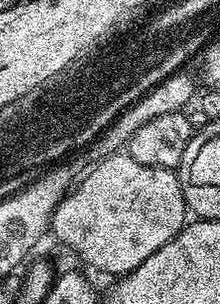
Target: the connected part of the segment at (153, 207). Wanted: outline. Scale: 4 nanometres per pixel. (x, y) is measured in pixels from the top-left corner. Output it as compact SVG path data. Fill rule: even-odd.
M126 152L110 154L99 159L97 166L77 181L65 194L58 208L52 213L51 233L64 246L69 246L82 261L96 270L111 276L123 276L132 273L146 260L146 256L154 256L162 244L174 240L174 236L186 225L186 207L184 193L180 187L180 179L176 170L166 168L150 168L138 164Z

